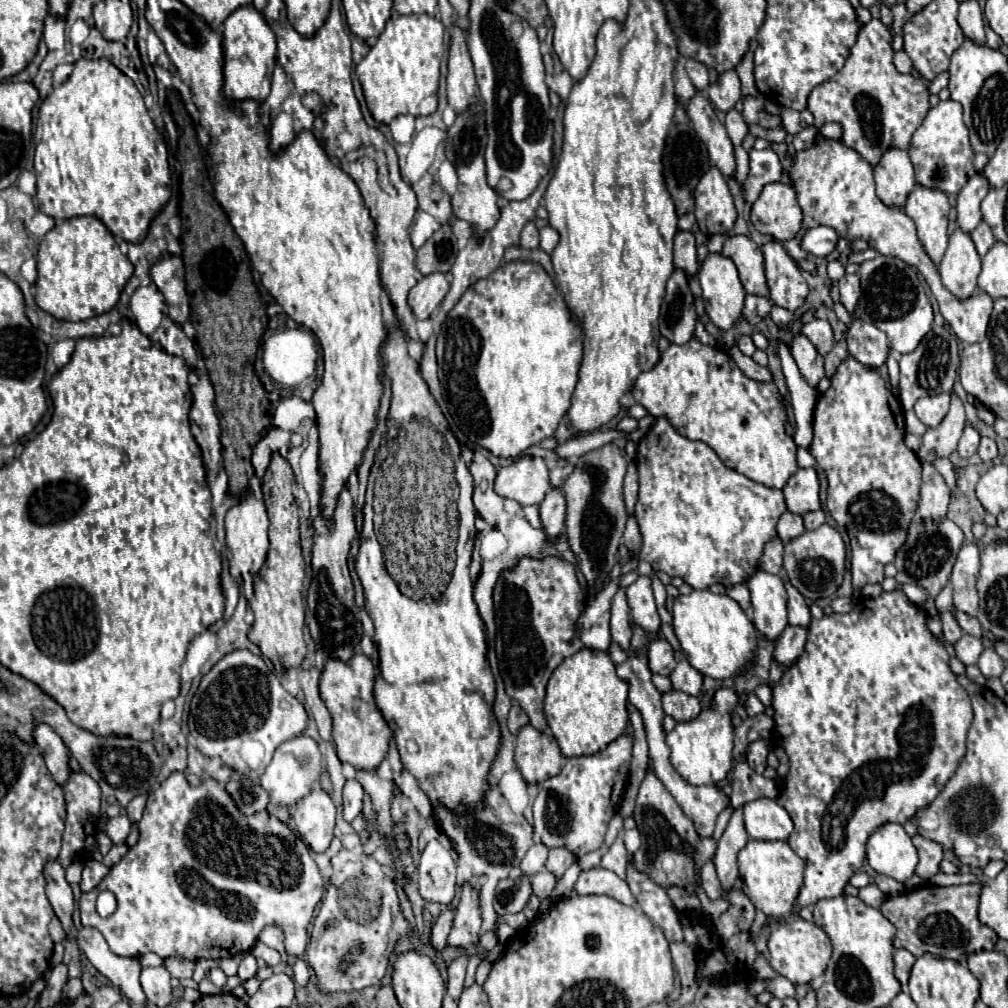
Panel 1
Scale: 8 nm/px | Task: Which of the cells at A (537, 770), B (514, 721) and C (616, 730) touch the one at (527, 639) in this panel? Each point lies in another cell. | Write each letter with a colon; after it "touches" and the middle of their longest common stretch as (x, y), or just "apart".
A: touches (537, 729)
B: touches (523, 709)
C: touches (546, 685)

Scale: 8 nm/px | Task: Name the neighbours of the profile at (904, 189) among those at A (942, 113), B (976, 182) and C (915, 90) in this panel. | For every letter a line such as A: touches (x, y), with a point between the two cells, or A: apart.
A: touches (912, 166)
B: apart
C: touches (888, 149)

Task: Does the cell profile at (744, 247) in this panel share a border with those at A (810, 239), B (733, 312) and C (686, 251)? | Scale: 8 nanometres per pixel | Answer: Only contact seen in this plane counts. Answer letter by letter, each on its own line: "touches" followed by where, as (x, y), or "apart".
A: apart
B: touches (737, 271)
C: apart

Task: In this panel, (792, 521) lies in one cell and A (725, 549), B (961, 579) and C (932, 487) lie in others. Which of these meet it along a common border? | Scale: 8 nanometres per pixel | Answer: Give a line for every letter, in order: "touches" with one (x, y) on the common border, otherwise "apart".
A: touches (781, 515)
B: apart
C: apart

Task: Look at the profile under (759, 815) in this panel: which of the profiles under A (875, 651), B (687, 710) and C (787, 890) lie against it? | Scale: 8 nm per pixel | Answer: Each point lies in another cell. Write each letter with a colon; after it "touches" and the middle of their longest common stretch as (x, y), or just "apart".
A: touches (789, 815)
B: apart
C: touches (768, 839)

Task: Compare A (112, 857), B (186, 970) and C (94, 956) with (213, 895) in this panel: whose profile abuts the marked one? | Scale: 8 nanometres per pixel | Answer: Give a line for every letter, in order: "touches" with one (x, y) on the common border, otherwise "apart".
A: touches (119, 860)
B: touches (181, 957)
C: touches (107, 943)

